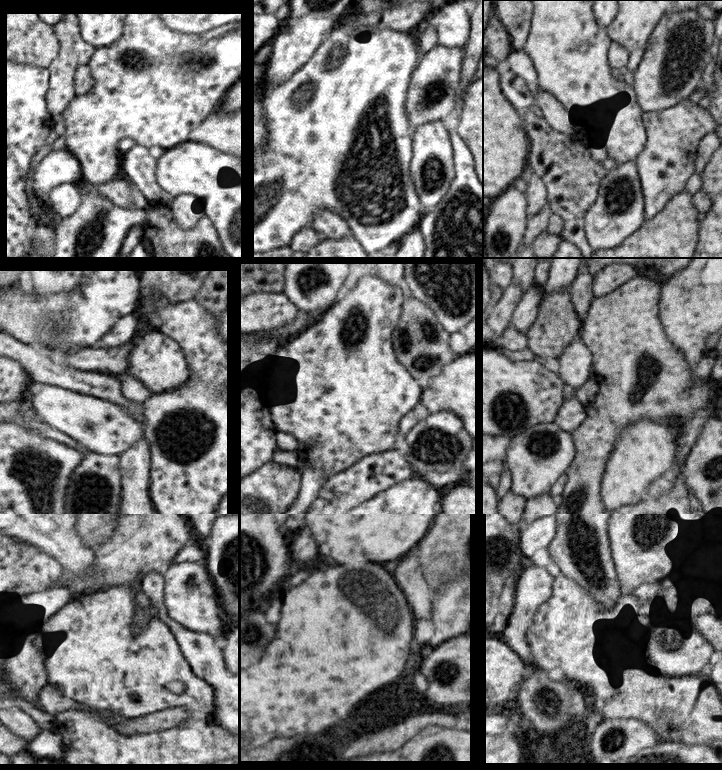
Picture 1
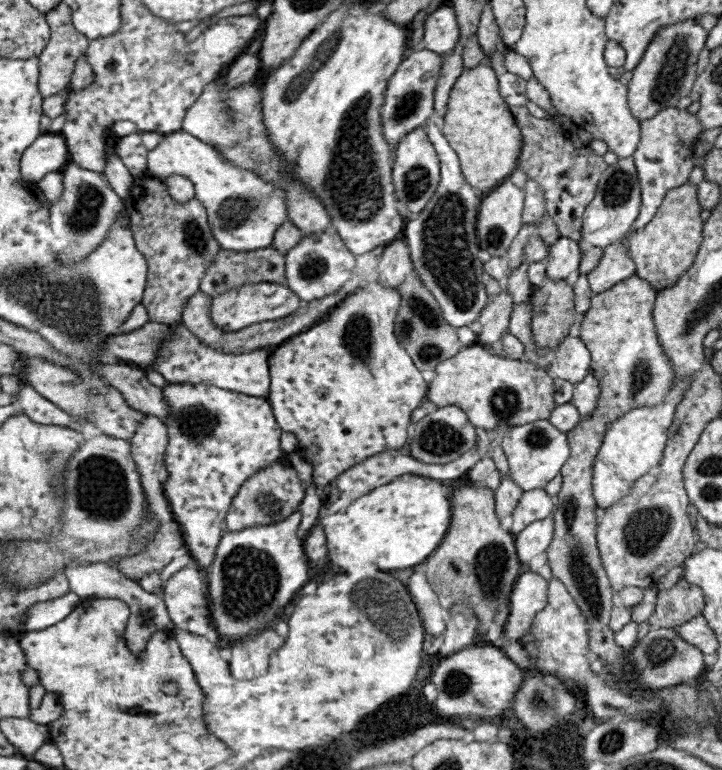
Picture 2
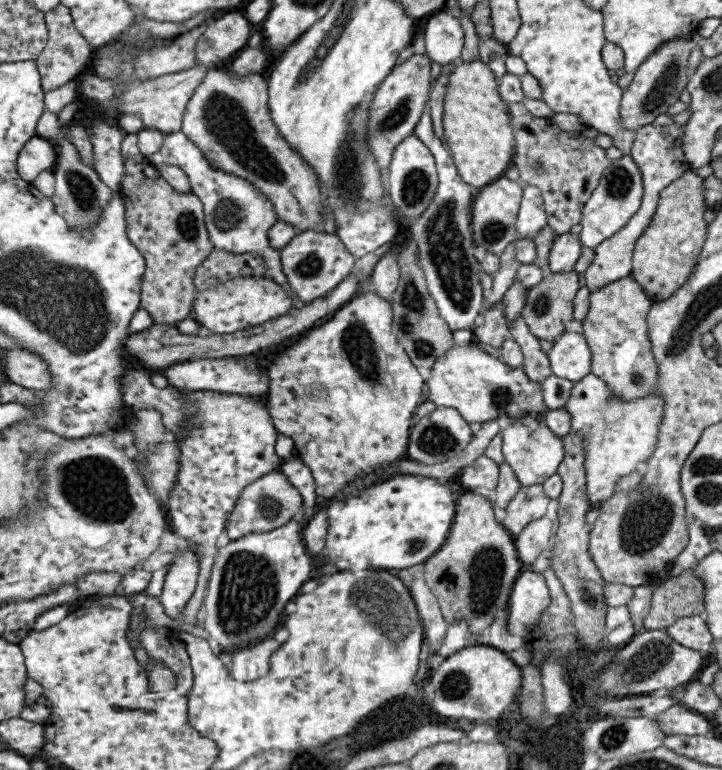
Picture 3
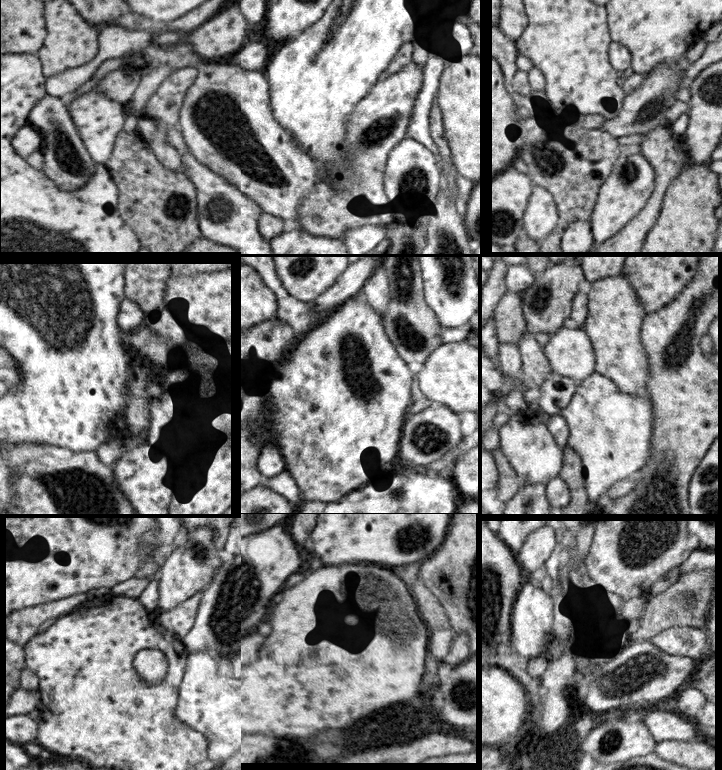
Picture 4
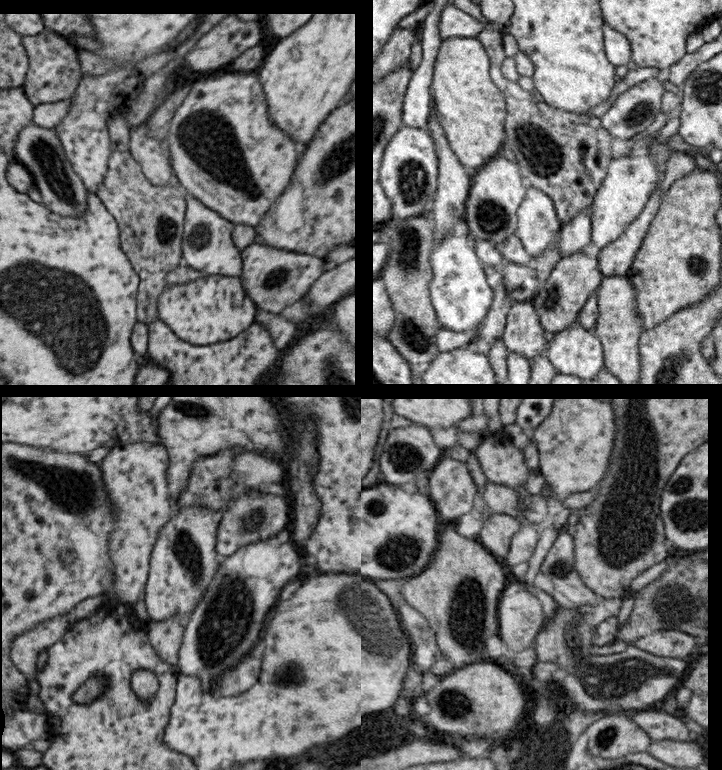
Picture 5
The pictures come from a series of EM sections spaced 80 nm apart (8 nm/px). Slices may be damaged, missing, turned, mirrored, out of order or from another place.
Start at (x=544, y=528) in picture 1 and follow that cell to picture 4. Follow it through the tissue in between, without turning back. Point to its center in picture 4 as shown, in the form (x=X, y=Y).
(x=538, y=550)

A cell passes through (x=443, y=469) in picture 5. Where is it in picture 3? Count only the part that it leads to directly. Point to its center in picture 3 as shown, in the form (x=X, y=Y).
(x=484, y=472)

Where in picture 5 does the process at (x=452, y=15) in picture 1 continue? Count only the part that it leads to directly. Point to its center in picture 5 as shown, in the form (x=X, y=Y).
(x=454, y=23)

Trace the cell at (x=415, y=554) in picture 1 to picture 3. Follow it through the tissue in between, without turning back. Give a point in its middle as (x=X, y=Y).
(x=436, y=626)

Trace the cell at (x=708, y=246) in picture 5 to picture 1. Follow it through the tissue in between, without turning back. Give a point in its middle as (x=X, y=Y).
(x=664, y=245)

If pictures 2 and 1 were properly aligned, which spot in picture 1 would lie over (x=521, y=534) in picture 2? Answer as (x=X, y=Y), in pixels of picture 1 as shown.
(x=525, y=527)

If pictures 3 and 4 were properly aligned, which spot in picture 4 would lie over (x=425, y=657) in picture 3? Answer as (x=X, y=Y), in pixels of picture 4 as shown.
(x=433, y=661)

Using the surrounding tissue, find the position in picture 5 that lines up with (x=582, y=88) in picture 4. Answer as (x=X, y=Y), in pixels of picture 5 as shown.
(x=577, y=79)

